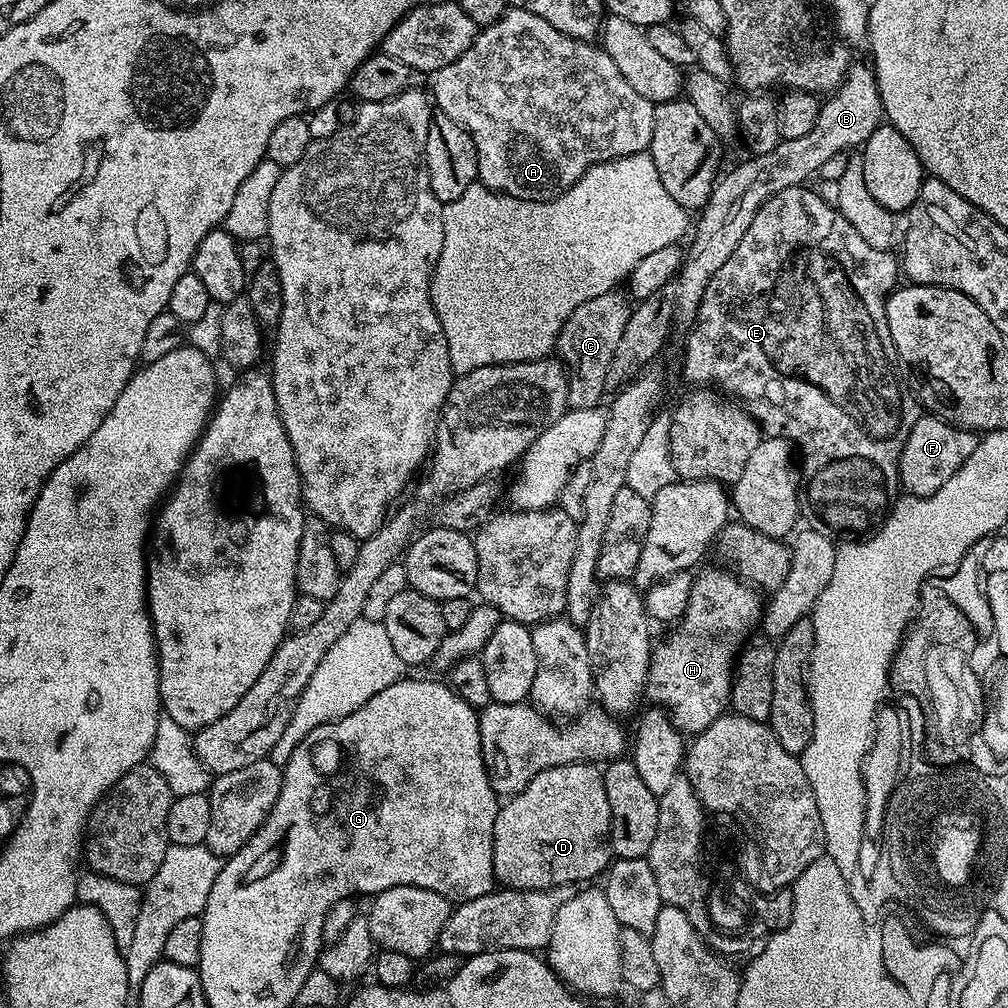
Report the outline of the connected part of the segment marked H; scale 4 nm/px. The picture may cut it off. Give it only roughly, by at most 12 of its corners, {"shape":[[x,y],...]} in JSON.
{"shape":[[727,567],[692,582],[646,696],[689,737],[725,715],[761,593]]}

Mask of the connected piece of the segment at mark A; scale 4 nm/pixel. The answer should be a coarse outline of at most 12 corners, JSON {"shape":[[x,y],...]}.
{"shape":[[508,8],[430,96],[479,183],[551,200],[645,151],[656,105]]}

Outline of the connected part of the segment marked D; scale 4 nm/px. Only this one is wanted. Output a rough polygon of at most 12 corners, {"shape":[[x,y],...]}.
{"shape":[[595,763],[542,770],[494,822],[497,885],[592,882],[610,863]]}

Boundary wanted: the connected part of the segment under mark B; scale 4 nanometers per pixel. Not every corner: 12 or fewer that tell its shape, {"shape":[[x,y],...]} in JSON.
{"shape":[[856,62],[810,134],[727,169],[675,277],[695,324],[710,278],[771,196],[801,187],[884,119],[875,67]]}

